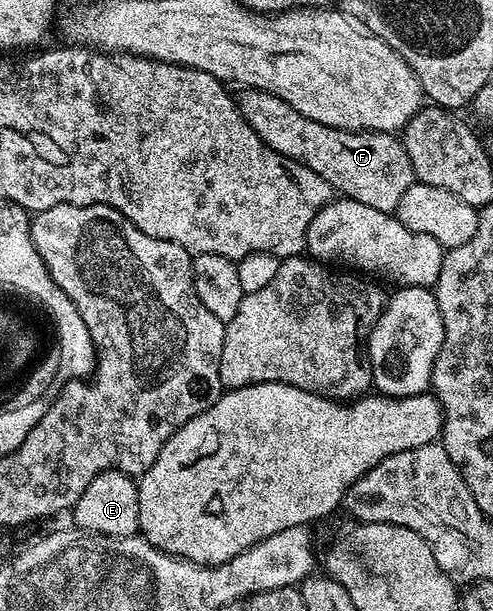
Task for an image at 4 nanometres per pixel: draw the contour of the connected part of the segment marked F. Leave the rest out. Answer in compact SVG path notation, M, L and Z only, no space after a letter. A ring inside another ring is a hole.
M240 90L237 106L243 120L261 137L269 149L278 155L289 157L305 169L313 169L331 186L332 192L344 199L352 199L373 209L394 212L398 208L405 189L416 182L413 165L405 153L402 142L386 131L346 131L321 125L321 121L306 119L281 97L268 91Z

